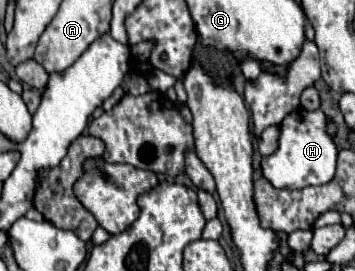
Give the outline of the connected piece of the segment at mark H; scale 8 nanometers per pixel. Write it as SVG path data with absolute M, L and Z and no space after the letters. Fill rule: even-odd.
M299 110L289 114L285 122L281 122L279 148L275 154L265 156L261 160L261 168L263 176L275 188L305 188L331 182L335 176L335 162L337 162L337 150L327 132L325 114L321 110L315 112Z

